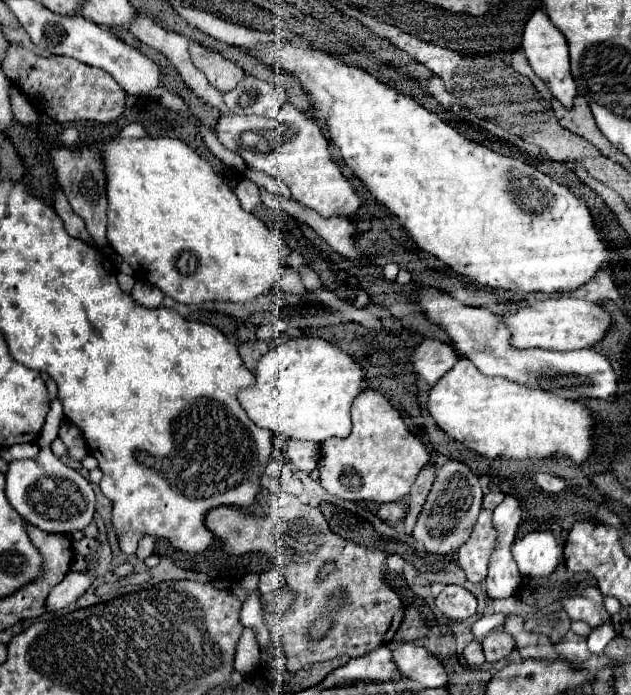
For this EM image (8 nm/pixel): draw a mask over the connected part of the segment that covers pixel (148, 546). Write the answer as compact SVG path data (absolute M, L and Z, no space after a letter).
M141 537L139 539L139 547L137 547L137 557L139 559L145 559L145 557L149 557L151 553L153 553L153 549L155 549L155 541L157 541L157 537Z

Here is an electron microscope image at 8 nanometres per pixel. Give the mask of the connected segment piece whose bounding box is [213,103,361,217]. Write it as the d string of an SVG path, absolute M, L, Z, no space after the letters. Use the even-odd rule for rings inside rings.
M285 103L275 119L263 119L257 115L219 117L213 131L225 149L241 155L251 169L283 181L295 201L315 209L321 217L349 217L359 209L361 199L333 161L329 143L319 125L307 119L291 103Z

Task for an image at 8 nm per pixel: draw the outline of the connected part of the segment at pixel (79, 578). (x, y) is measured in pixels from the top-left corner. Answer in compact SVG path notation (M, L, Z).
M85 569L85 571L69 571L69 575L65 575L65 579L49 593L49 599L45 601L49 611L59 611L63 607L69 607L77 597L81 597L91 583L95 581L95 573L93 569Z

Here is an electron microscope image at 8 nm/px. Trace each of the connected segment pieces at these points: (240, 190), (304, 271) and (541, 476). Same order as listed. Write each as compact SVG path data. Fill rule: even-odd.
M243 179L243 181L237 185L235 195L239 197L243 209L249 211L249 213L263 203L263 201L261 201L261 195L259 195L259 187L257 187L253 181L249 181L249 179Z
M303 265L303 267L299 269L299 275L301 275L301 281L303 281L303 285L305 285L305 289L307 289L307 291L321 287L321 281L319 281L317 273L315 273L309 265Z
M537 473L537 475L535 475L535 481L537 481L537 485L539 485L543 491L547 491L547 493L561 493L561 491L567 487L561 477L551 475L551 473Z

